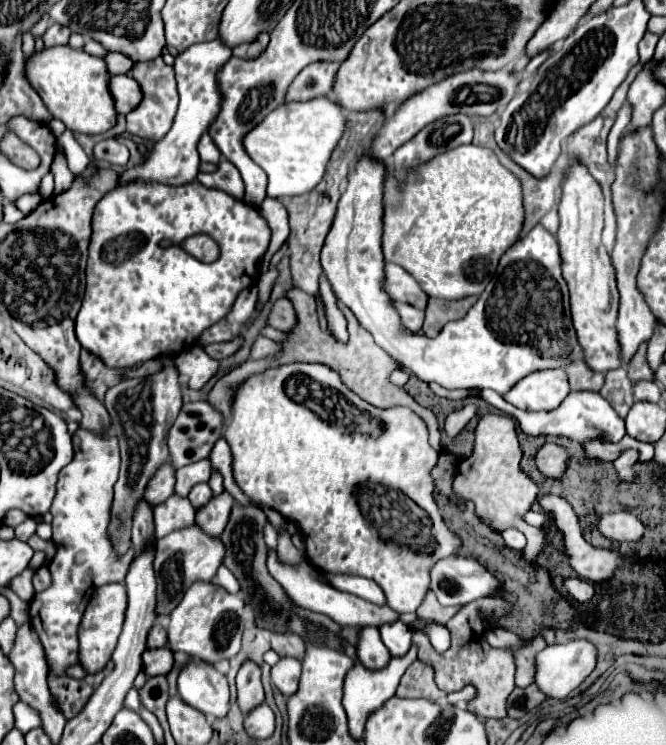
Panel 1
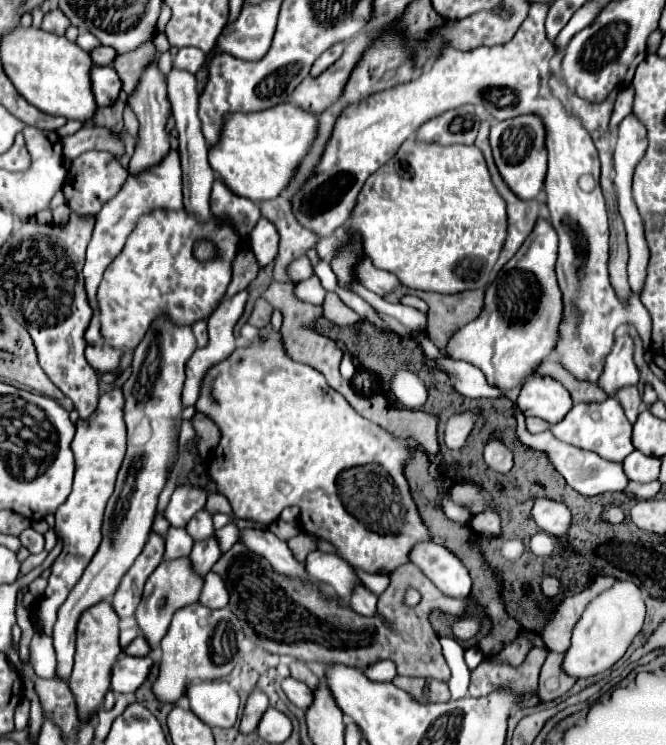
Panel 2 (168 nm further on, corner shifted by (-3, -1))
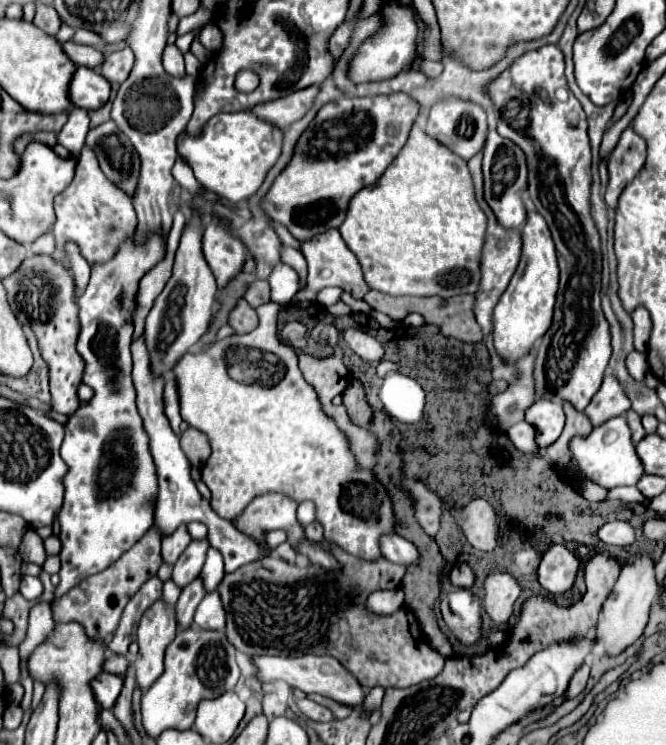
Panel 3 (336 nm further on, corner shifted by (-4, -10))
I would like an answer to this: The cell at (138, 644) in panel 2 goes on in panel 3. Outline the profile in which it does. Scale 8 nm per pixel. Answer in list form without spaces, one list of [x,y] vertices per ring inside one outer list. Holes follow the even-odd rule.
[[[106,651],[106,659],[104,659],[104,665],[102,665],[102,667],[104,667],[108,673],[124,675],[126,669],[128,669],[128,665],[130,665],[130,661],[128,661],[126,655],[116,655],[116,653],[108,653],[108,651]]]

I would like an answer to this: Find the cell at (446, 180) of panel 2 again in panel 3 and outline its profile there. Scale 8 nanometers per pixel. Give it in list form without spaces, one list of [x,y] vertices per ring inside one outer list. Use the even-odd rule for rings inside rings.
[[[416,123],[394,163],[390,163],[390,167],[386,167],[386,171],[378,177],[378,183],[364,187],[358,195],[354,195],[354,199],[350,199],[346,219],[338,231],[350,251],[354,251],[370,289],[388,295],[418,297],[454,297],[476,293],[478,289],[486,217],[474,199],[474,185],[466,161],[426,135],[426,131]]]

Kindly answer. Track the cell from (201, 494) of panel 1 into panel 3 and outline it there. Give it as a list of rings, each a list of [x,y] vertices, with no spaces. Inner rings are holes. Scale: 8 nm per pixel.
[[[200,539],[200,541],[192,541],[186,551],[180,555],[180,559],[174,565],[172,571],[172,579],[178,587],[186,587],[186,583],[194,581],[204,565],[206,559],[206,551],[208,551],[208,541]]]

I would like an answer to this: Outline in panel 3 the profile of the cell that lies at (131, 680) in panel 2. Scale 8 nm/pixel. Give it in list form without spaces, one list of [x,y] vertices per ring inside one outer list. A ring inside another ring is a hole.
[[[102,671],[94,677],[90,687],[92,687],[92,693],[94,693],[98,705],[112,709],[112,705],[116,703],[118,695],[120,695],[120,689],[122,689],[122,677]]]

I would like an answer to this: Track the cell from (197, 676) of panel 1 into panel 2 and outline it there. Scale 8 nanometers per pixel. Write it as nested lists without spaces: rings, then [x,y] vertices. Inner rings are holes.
[[[227,680],[195,682],[187,690],[191,710],[209,726],[229,728],[237,720],[239,696]]]

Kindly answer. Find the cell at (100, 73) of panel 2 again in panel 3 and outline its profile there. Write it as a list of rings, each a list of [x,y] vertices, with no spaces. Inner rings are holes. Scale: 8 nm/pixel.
[[[76,67],[68,85],[68,97],[74,107],[98,109],[110,97],[110,83],[90,67]]]

